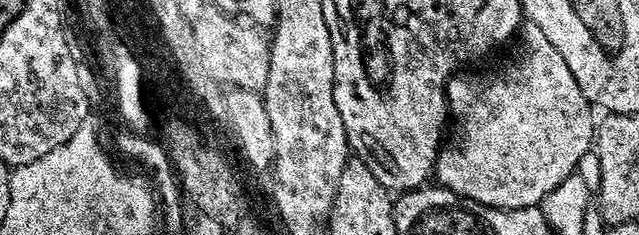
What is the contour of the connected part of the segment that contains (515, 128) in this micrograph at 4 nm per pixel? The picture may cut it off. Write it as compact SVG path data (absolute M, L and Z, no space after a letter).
M525 20L523 22L518 37L519 40L524 40L524 50L521 51L520 58L513 65L506 66L501 73L464 71L459 75L453 75L448 80L448 111L454 125L456 121L456 130L453 133L451 130L450 133L450 137L453 137L452 145L445 144L436 156L436 168L434 170L435 180L440 180L437 182L443 188L454 191L458 197L468 197L471 201L477 201L483 205L492 205L496 209L525 209L531 205L539 206L544 196L558 187L568 176L575 174L578 161L594 145L593 110L582 95L574 75L570 75L570 67L566 67L566 59L562 59L562 55L558 55L558 51L554 51L550 39L546 39L546 35L542 35L542 27L538 27L533 21Z

